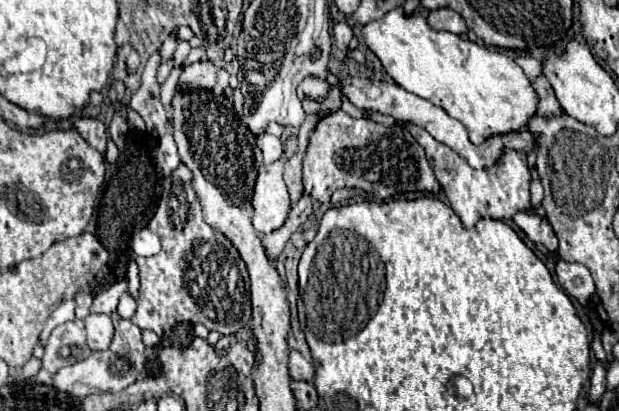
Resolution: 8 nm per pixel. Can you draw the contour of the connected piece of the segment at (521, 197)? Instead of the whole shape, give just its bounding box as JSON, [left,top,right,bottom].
[404,123,531,229]

